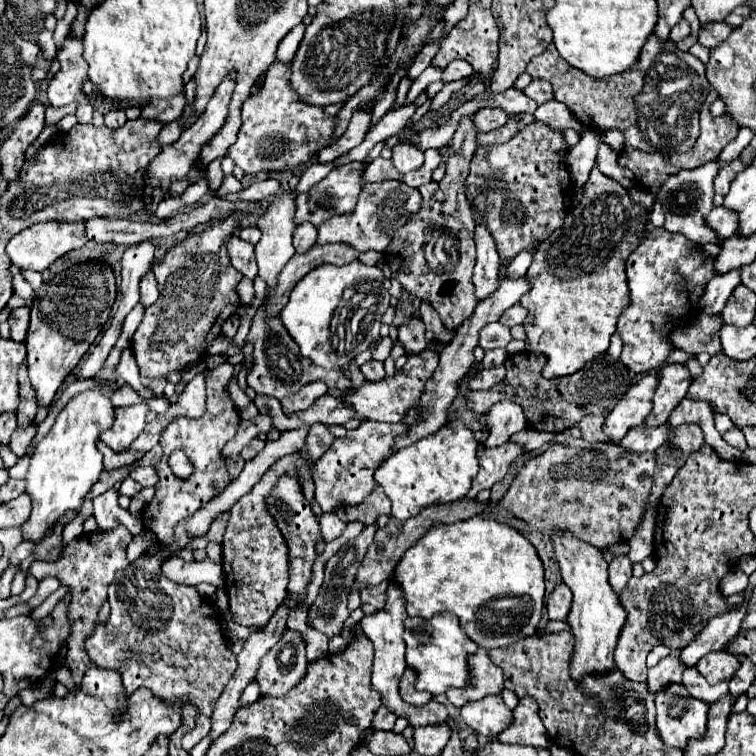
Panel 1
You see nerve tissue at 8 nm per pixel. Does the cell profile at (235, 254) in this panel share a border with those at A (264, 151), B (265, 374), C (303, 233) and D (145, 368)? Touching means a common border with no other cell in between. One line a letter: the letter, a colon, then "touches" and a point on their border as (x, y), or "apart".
A: apart
B: apart
C: apart
D: touches (228, 256)

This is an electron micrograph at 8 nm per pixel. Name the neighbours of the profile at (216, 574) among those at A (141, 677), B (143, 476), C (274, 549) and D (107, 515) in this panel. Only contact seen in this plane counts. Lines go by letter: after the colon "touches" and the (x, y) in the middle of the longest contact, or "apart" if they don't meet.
A: touches (166, 576)
B: apart
C: touches (223, 573)
D: apart

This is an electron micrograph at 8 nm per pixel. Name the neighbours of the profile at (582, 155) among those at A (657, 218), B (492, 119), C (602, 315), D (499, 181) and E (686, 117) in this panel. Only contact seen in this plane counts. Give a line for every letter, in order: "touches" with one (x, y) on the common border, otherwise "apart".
A: apart
B: apart
C: touches (588, 176)
D: touches (567, 169)
E: touches (592, 129)

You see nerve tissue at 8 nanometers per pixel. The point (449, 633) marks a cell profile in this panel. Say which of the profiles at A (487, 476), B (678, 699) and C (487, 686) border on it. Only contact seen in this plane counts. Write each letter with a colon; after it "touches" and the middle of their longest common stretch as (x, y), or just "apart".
A: apart
B: apart
C: touches (467, 672)

